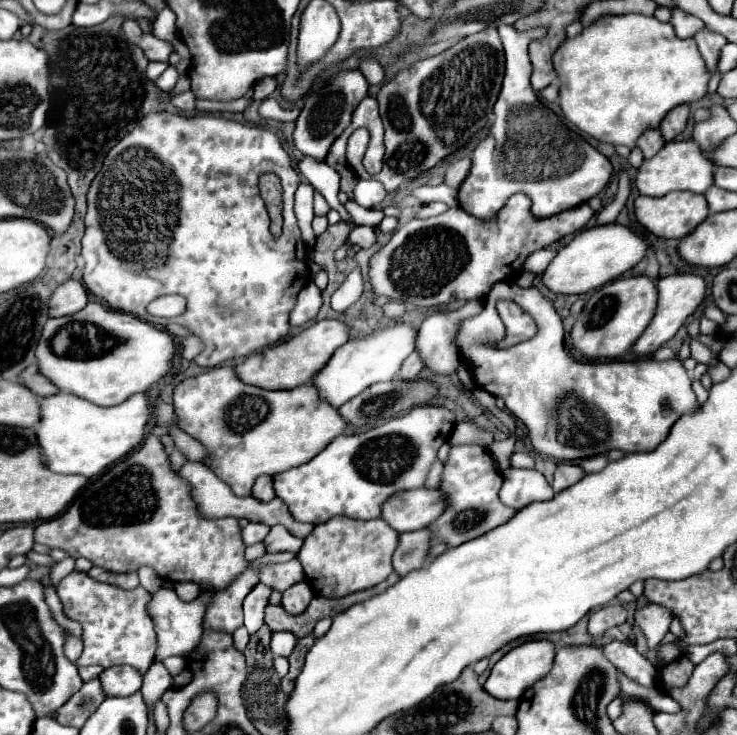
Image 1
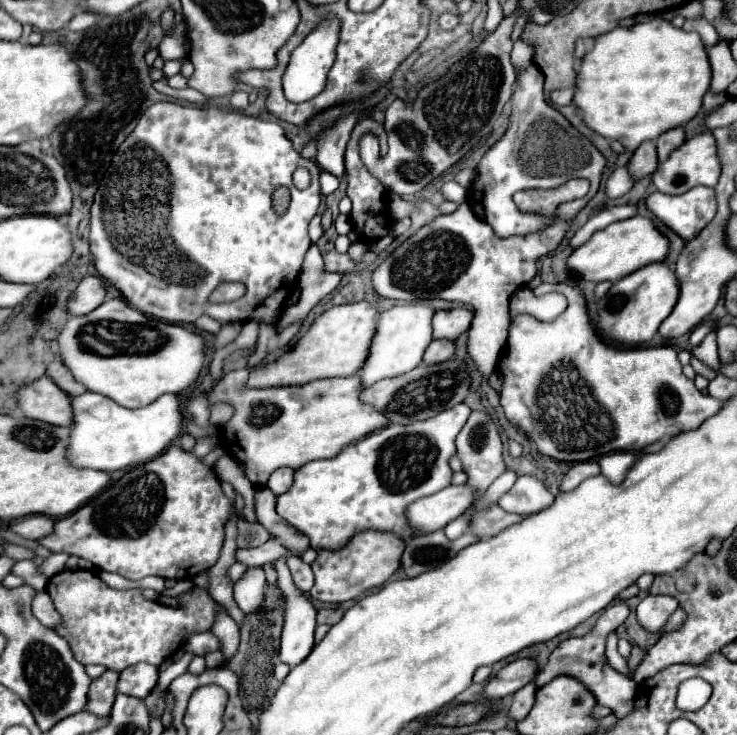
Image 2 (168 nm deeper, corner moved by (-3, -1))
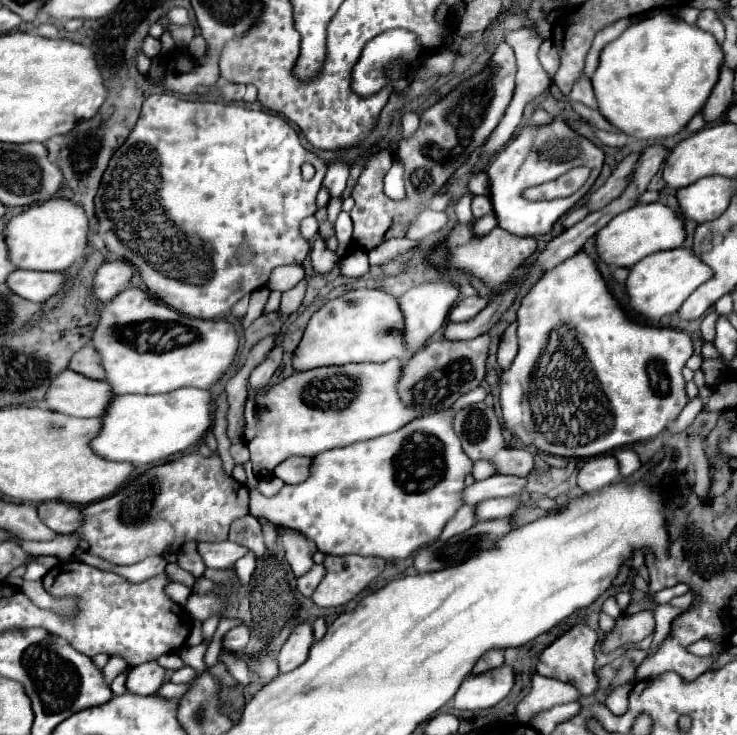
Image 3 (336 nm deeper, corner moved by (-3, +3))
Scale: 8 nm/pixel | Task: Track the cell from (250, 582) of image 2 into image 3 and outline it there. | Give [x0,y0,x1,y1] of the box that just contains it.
[234,552,256,584]

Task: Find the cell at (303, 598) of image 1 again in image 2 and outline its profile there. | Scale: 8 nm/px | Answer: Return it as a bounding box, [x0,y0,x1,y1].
[278,566,316,666]

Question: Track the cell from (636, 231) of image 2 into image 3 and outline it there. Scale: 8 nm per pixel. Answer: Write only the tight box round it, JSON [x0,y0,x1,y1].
[596,202,686,268]

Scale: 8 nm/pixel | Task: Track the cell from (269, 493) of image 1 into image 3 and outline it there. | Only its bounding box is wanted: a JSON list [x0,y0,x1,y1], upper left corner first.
[274,456,312,484]

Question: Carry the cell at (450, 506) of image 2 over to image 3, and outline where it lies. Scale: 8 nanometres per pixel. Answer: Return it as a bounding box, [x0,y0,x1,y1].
[464,474,526,506]

